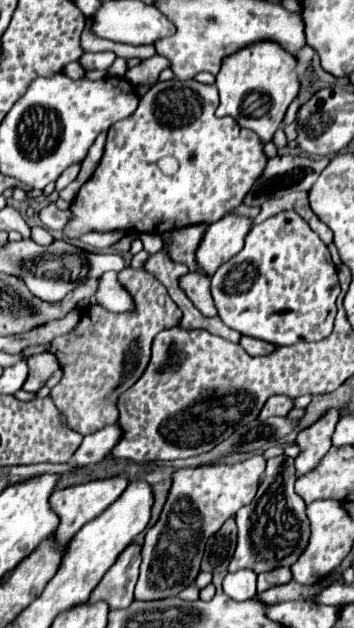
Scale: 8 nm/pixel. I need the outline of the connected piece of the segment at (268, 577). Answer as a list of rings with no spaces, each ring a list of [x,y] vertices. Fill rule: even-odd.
[[[277,567],[273,571],[265,571],[257,577],[257,591],[267,591],[269,587],[275,587],[275,585],[281,585],[281,583],[287,583],[291,581],[291,569],[289,567]]]

